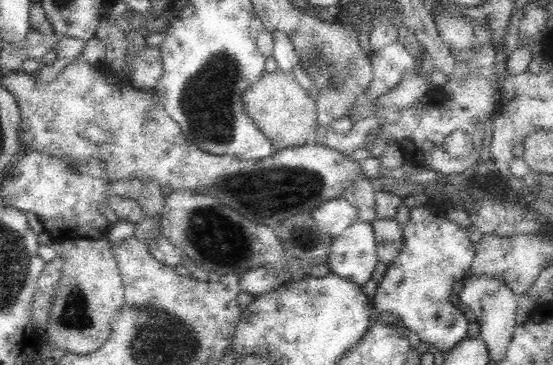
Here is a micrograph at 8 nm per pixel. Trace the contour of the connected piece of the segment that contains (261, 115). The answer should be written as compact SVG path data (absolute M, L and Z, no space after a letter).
M279 68L275 72L265 71L245 91L242 97L245 112L271 141L275 150L316 143L316 98L299 85L293 73L283 72Z

